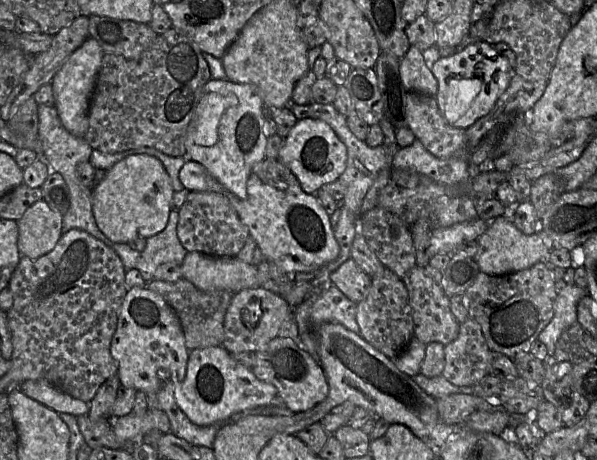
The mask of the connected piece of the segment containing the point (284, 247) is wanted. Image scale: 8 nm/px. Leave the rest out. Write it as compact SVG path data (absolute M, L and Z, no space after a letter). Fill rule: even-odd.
M265 158L257 163L247 180L247 198L240 199L230 193L213 178L203 165L188 160L179 171L179 180L189 192L215 192L225 195L242 223L248 228L250 238L259 246L264 257L271 261L282 273L293 275L297 272L318 270L338 258L340 246L334 235L330 216L318 201L315 194L307 194L301 188L296 176L278 159Z

